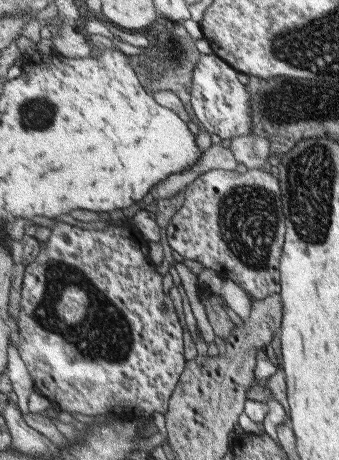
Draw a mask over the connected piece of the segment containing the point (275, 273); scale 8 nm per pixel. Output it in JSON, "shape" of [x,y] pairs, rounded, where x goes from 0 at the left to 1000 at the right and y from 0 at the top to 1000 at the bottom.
{"shape":[[[735,365],[723,376],[705,376],[696,370],[628,367],[617,374],[590,378],[569,396],[560,396],[546,407],[546,441],[534,454],[510,467],[493,496],[493,522],[510,543],[519,543],[540,561],[552,565],[581,565],[593,570],[611,585],[628,585],[646,591],[646,600],[661,607],[676,607],[702,617],[743,650],[788,648],[799,639],[814,639],[832,633],[829,620],[829,561],[832,539],[841,528],[844,487],[832,454],[832,417],[817,387],[805,385],[796,374],[776,372],[767,365]]]}

